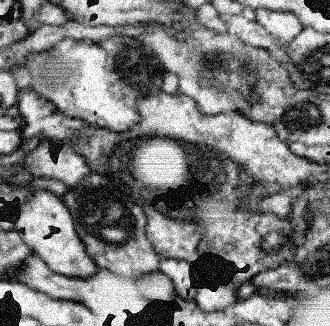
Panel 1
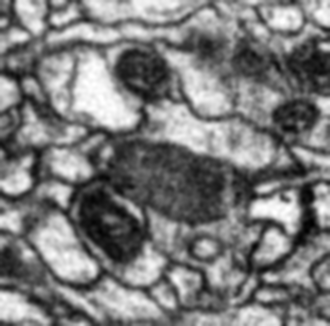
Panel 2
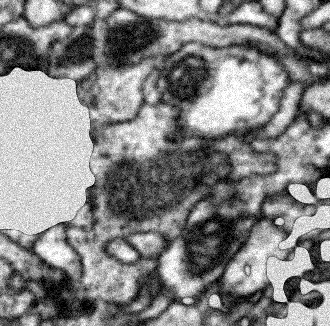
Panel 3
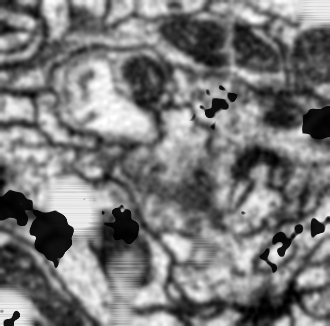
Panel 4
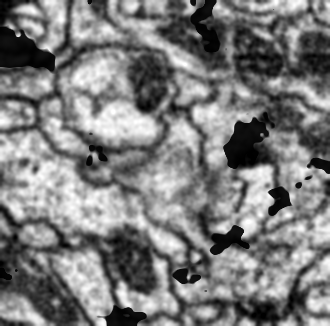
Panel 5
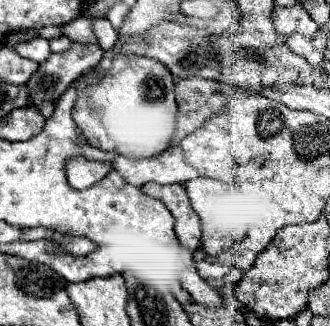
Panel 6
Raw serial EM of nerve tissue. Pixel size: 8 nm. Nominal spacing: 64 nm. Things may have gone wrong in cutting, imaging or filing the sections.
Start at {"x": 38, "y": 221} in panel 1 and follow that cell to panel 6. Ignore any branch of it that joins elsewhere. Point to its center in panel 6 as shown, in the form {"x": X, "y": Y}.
{"x": 102, "y": 305}

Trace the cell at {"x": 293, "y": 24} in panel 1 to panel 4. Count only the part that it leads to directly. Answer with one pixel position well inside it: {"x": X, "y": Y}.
{"x": 291, "y": 4}

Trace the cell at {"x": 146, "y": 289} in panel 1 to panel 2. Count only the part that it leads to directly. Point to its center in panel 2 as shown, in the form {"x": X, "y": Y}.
{"x": 164, "y": 294}

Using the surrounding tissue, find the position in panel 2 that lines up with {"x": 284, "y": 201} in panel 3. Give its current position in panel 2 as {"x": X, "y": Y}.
{"x": 45, "y": 201}

